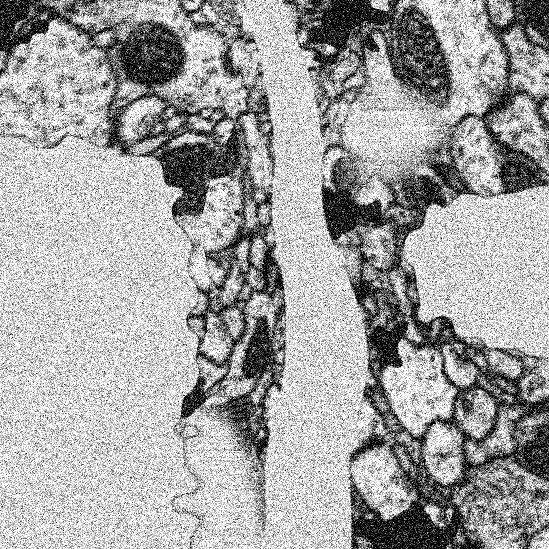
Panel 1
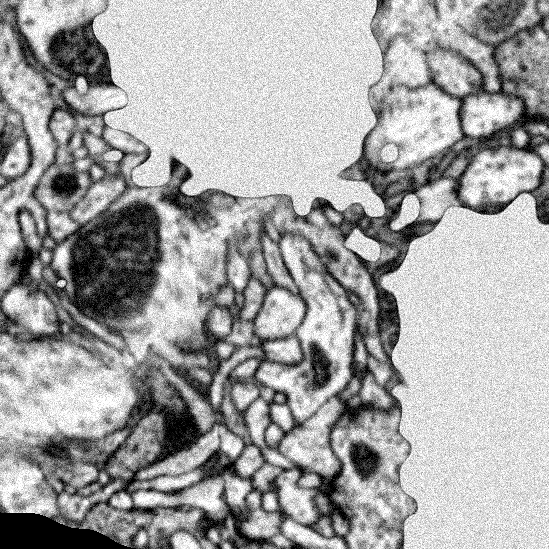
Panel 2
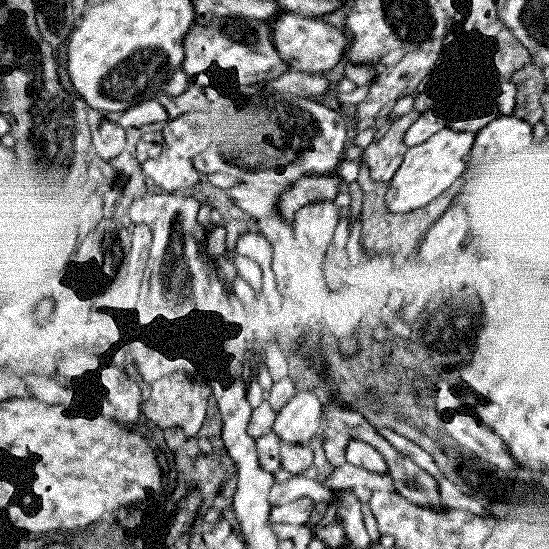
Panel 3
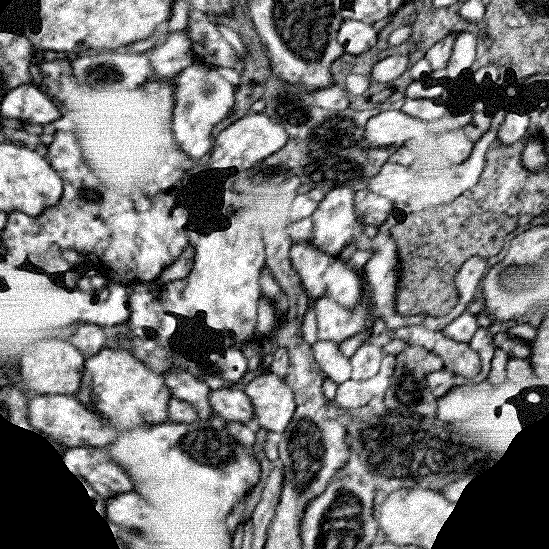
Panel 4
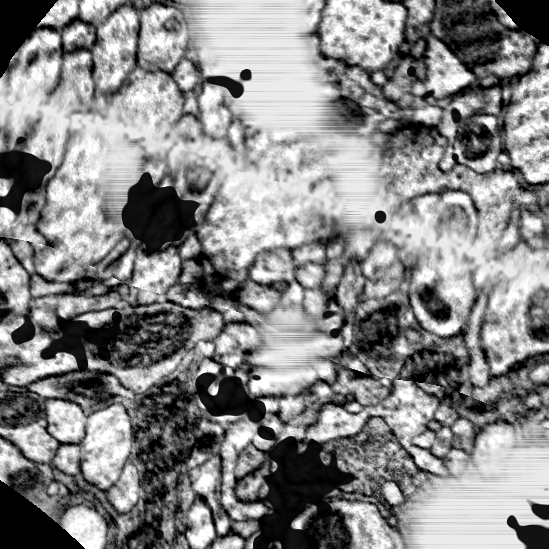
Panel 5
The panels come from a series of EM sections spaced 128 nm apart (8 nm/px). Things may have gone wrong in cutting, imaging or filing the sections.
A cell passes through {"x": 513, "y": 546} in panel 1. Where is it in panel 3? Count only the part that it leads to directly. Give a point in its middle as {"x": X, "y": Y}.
{"x": 529, "y": 78}

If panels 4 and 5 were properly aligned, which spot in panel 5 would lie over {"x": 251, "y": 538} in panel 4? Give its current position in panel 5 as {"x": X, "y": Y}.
{"x": 69, "y": 299}

